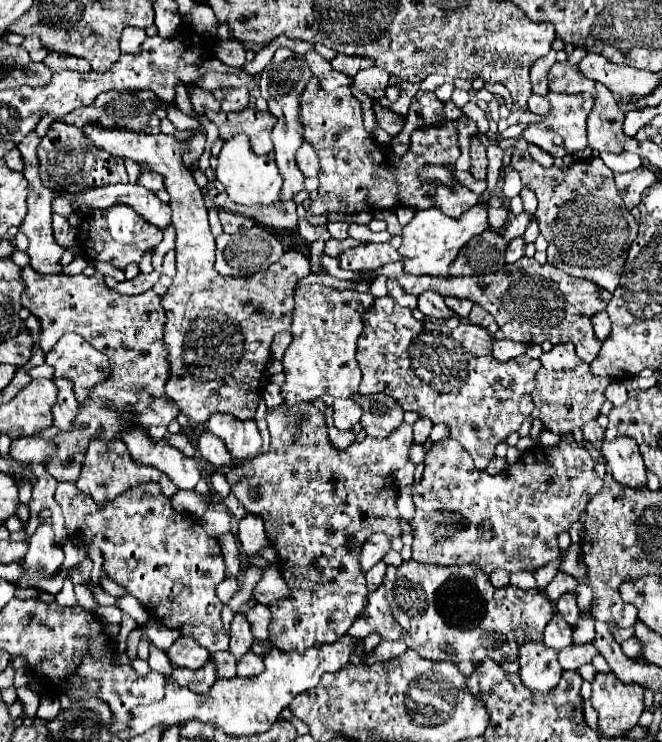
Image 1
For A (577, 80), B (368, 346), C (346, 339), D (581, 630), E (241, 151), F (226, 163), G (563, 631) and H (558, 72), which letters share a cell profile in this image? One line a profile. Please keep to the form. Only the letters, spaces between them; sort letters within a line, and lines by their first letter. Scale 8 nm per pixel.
A H
B
C
D
E F
G

